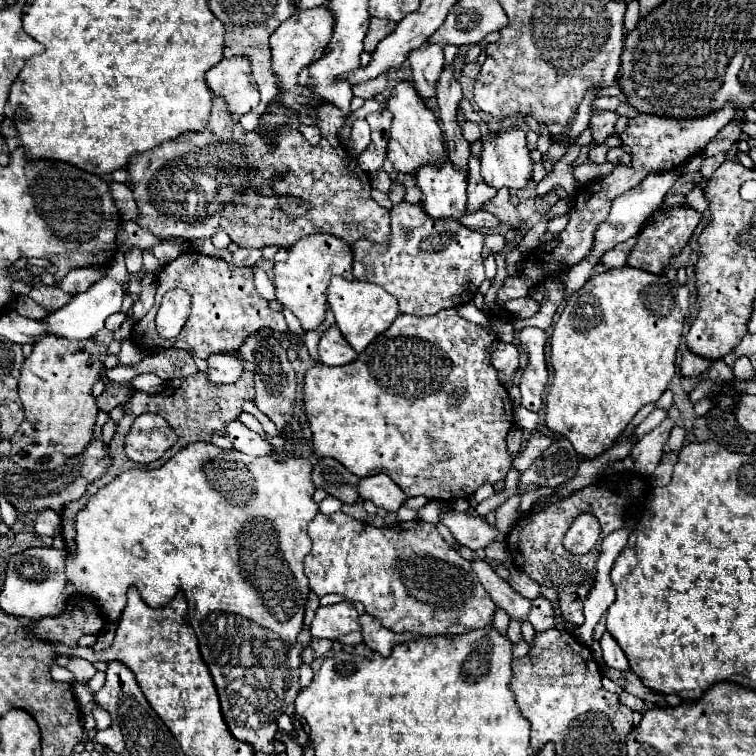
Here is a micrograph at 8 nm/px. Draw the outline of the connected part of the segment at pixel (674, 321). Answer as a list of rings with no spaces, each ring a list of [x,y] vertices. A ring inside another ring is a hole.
[[[631,266],[607,270],[587,280],[585,288],[567,300],[551,334],[553,384],[547,394],[545,426],[551,434],[565,436],[583,458],[595,458],[611,448],[633,416],[649,402],[657,402],[675,374],[675,356],[683,322],[689,310],[687,286]]]

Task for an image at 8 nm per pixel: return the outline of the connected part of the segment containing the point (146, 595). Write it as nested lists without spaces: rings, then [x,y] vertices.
[[[189,444],[187,448],[179,450],[171,460],[167,460],[159,470],[147,470],[147,472],[143,472],[143,470],[125,470],[123,474],[119,474],[117,478],[113,478],[107,486],[103,486],[97,494],[93,494],[93,496],[89,498],[87,506],[77,514],[77,520],[75,520],[75,530],[77,530],[75,546],[77,546],[77,554],[71,556],[71,558],[67,560],[67,568],[65,568],[69,582],[77,588],[77,592],[91,596],[91,598],[99,604],[101,612],[103,612],[105,618],[111,622],[111,628],[117,626],[117,622],[119,622],[119,618],[121,618],[121,612],[123,612],[123,608],[125,608],[125,604],[127,604],[127,588],[129,588],[129,586],[135,586],[137,590],[141,590],[141,598],[143,598],[151,608],[161,608],[161,606],[169,604],[169,600],[171,600],[177,592],[183,592],[185,598],[187,598],[191,626],[193,626],[193,630],[195,630],[195,634],[197,634],[197,640],[199,640],[199,652],[201,652],[203,662],[207,664],[207,668],[209,668],[209,672],[211,672],[211,676],[213,676],[213,682],[215,682],[215,688],[217,688],[217,694],[219,694],[219,702],[221,702],[223,720],[225,720],[229,732],[231,732],[239,742],[251,744],[253,750],[261,750],[261,752],[265,752],[265,754],[273,754],[273,740],[275,740],[275,736],[277,736],[277,718],[287,710],[287,706],[291,706],[291,704],[295,702],[295,698],[297,698],[299,690],[301,690],[301,686],[299,686],[299,666],[301,666],[301,652],[303,652],[303,646],[297,642],[297,634],[299,634],[301,628],[303,628],[305,604],[307,604],[307,596],[309,596],[309,592],[311,592],[311,590],[309,590],[307,576],[303,574],[303,558],[305,558],[305,556],[309,554],[309,550],[311,550],[311,538],[309,538],[309,534],[307,534],[307,524],[309,524],[309,522],[315,518],[315,514],[319,512],[319,506],[313,502],[313,492],[315,492],[315,486],[311,484],[311,462],[305,460],[305,458],[295,458],[295,456],[289,456],[289,458],[285,458],[285,460],[271,458],[271,456],[265,456],[265,458],[251,458],[251,456],[239,456],[237,450],[223,450],[223,448],[217,448],[215,444]]]

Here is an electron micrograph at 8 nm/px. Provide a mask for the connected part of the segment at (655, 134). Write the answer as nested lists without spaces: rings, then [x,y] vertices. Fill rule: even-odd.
[[[733,104],[723,106],[717,112],[711,112],[707,116],[701,118],[689,118],[689,120],[677,120],[677,118],[665,118],[665,116],[653,116],[653,114],[639,114],[635,118],[631,118],[627,122],[627,128],[619,134],[619,138],[631,146],[631,164],[621,164],[617,166],[609,176],[605,176],[599,182],[593,182],[587,186],[585,192],[581,192],[579,200],[571,210],[571,220],[567,224],[567,228],[559,234],[559,244],[557,248],[547,256],[547,266],[551,266],[551,270],[565,270],[573,264],[577,264],[579,260],[583,260],[583,256],[587,256],[587,252],[591,250],[593,244],[593,232],[597,228],[597,224],[601,224],[611,208],[611,202],[621,196],[623,192],[627,192],[629,188],[635,188],[641,184],[641,180],[653,172],[669,172],[675,170],[677,166],[681,166],[687,158],[699,154],[709,140],[713,140],[717,136],[717,132],[727,126],[737,114],[737,108]]]

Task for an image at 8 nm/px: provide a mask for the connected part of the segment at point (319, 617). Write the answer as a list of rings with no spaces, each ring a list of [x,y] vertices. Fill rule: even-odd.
[[[351,602],[319,606],[315,612],[315,618],[311,622],[311,634],[313,634],[313,638],[327,638],[327,640],[335,642],[341,636],[345,636],[347,632],[361,630],[357,618],[359,618],[359,614]]]

